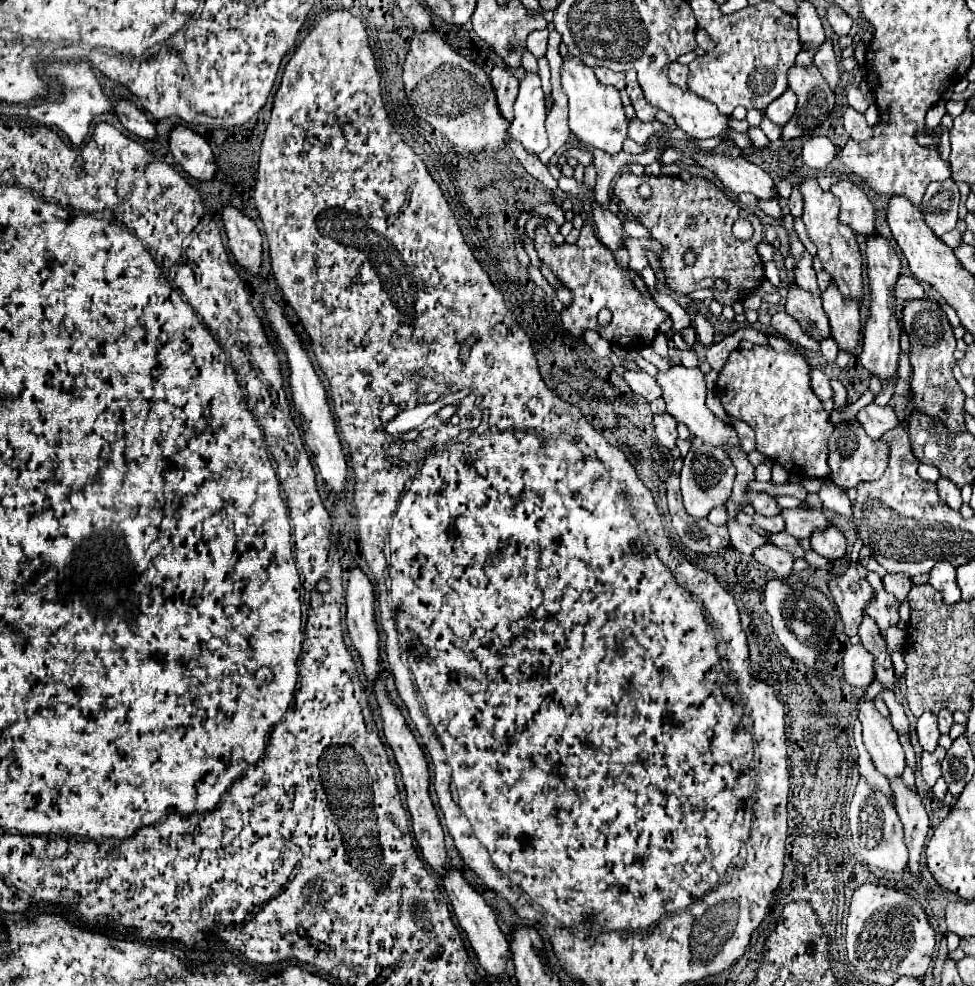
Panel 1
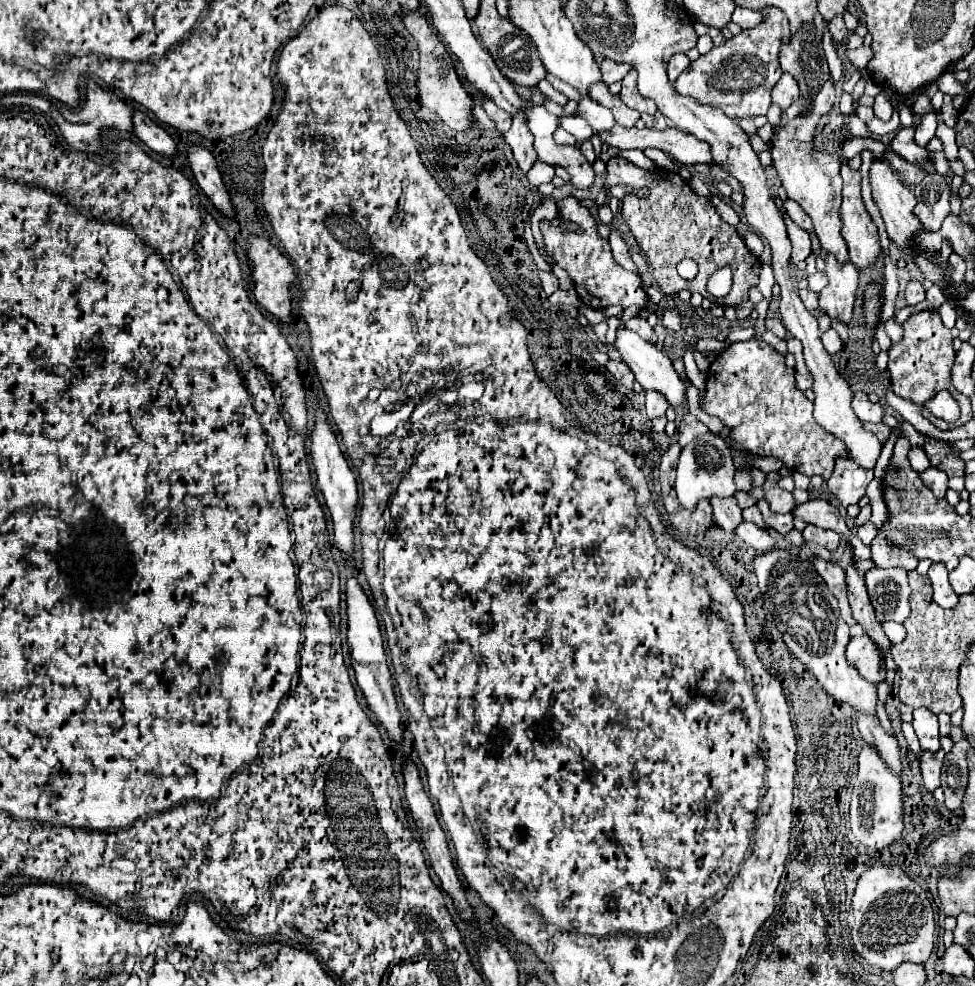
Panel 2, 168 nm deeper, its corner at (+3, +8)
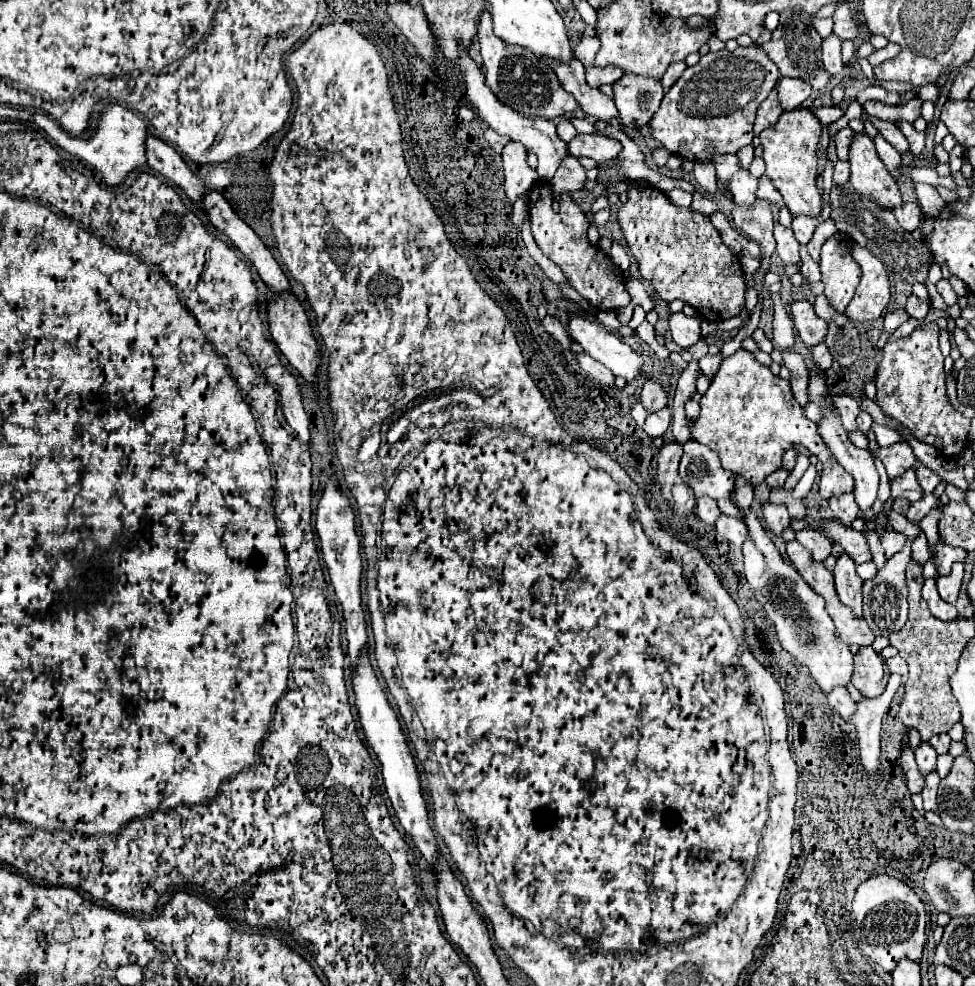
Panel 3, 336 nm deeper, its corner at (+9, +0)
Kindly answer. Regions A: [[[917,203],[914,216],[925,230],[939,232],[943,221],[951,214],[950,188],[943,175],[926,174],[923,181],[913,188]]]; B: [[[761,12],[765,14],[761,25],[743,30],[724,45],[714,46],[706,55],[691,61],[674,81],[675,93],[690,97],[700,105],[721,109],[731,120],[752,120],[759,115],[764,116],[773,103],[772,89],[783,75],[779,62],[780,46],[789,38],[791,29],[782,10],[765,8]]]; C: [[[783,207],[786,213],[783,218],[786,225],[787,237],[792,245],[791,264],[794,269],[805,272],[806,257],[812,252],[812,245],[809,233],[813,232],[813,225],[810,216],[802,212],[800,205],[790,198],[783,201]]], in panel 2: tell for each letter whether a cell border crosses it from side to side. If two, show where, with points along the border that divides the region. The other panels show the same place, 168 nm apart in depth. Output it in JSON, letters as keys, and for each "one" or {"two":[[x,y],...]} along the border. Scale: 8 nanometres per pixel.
{"A":"one","B":"one","C":{"two":[[785,213],[797,224],[808,234]]}}

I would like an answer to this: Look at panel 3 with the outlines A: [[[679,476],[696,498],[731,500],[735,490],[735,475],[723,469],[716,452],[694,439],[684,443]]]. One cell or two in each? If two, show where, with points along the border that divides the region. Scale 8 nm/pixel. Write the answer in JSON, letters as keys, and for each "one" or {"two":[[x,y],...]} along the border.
{"A":"one"}

